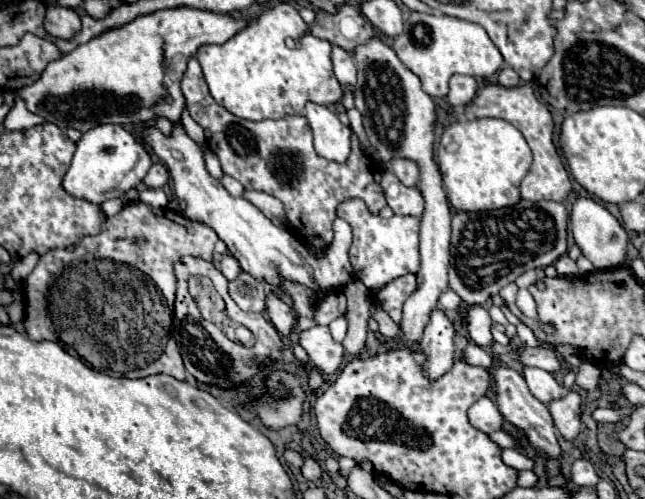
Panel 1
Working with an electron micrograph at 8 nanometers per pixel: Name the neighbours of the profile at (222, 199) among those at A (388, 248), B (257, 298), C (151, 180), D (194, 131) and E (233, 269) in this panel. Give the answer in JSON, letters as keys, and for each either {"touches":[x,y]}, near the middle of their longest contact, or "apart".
{"A":{"touches":[351,242]},"B":{"touches":[254,277]},"C":{"touches":[167,170]},"D":{"touches":[189,135]},"E":{"touches":[237,260]}}

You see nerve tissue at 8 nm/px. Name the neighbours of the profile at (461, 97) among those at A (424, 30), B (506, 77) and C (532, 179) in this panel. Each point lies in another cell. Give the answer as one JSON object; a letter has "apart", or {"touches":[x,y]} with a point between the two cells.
{"A":{"touches":[459,74]},"B":"apart","C":{"touches":[474,97]}}

